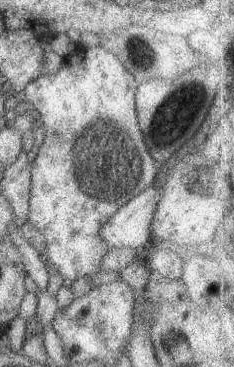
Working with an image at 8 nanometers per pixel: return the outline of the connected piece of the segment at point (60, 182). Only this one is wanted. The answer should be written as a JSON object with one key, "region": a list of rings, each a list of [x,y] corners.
{"region":[[[101,45],[91,46],[91,48],[80,47],[76,48],[73,52],[64,58],[64,62],[58,72],[53,72],[53,84],[49,84],[49,88],[45,88],[44,91],[44,78],[41,80],[32,80],[33,86],[37,85],[37,96],[34,99],[41,99],[41,108],[37,108],[34,112],[40,113],[40,121],[43,124],[43,142],[39,145],[38,152],[30,165],[30,195],[29,195],[29,218],[28,222],[31,222],[35,228],[39,231],[39,234],[43,236],[43,258],[47,262],[49,268],[53,268],[57,274],[65,281],[70,283],[81,276],[91,275],[97,273],[99,270],[99,262],[105,253],[107,252],[107,246],[105,242],[99,239],[99,228],[123,206],[126,202],[129,202],[131,198],[137,196],[140,192],[143,192],[147,186],[153,182],[153,176],[155,176],[155,162],[153,158],[149,156],[149,152],[145,150],[145,144],[143,144],[143,136],[141,136],[141,130],[137,128],[137,120],[135,120],[135,106],[133,106],[133,92],[135,92],[135,80],[133,76],[125,70],[125,67],[119,62],[116,56],[113,56],[111,52],[107,52]]]}

